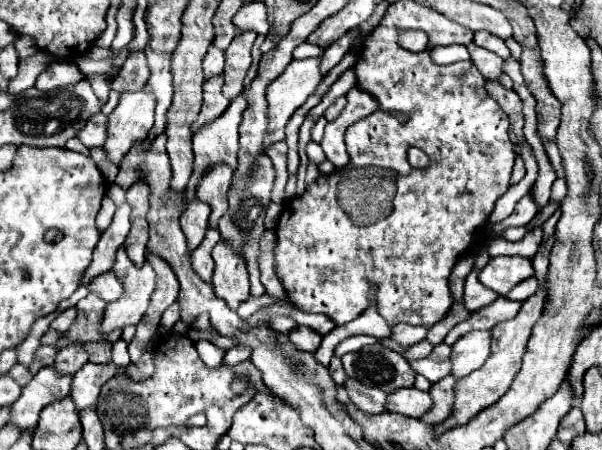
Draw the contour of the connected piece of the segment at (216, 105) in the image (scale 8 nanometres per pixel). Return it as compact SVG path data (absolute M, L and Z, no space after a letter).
M214 76L212 80L204 82L204 104L202 104L202 112L198 116L198 120L192 124L192 132L196 134L202 126L206 126L208 122L216 120L218 116L224 114L224 110L228 108L230 100L222 96L222 76Z

